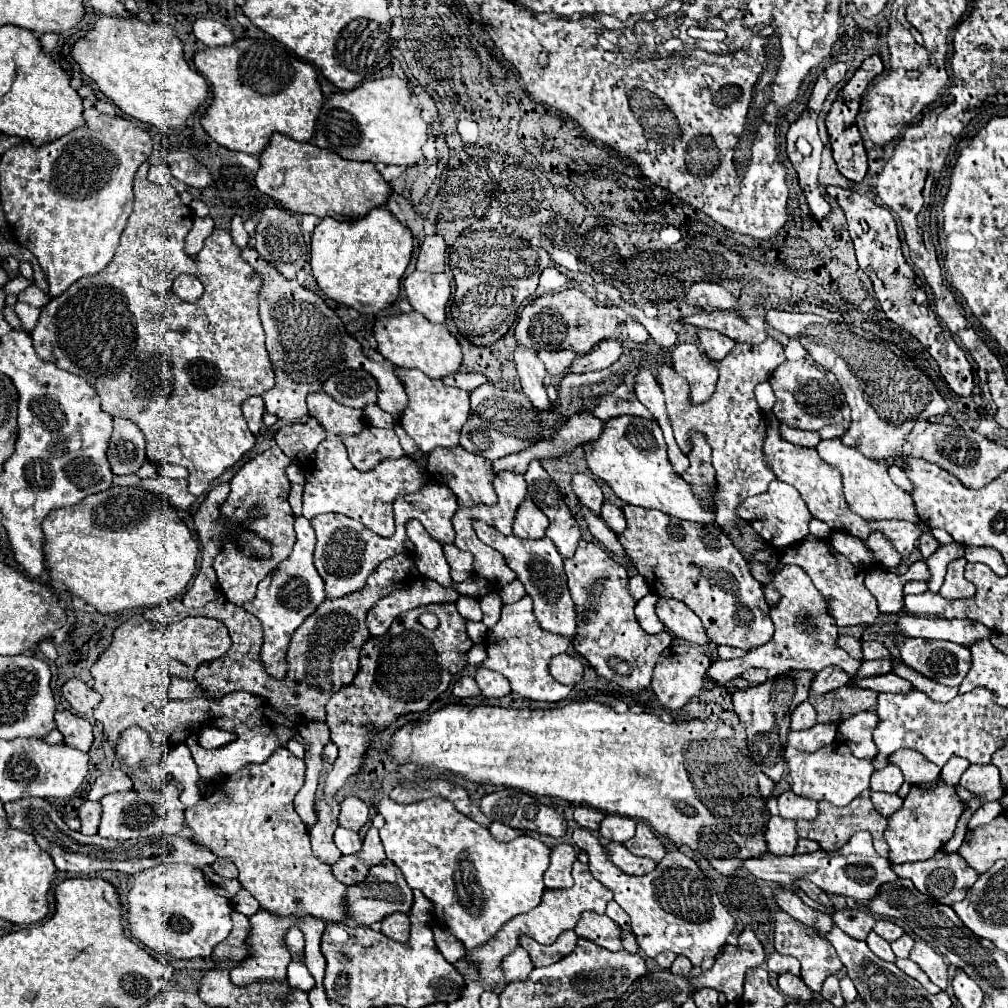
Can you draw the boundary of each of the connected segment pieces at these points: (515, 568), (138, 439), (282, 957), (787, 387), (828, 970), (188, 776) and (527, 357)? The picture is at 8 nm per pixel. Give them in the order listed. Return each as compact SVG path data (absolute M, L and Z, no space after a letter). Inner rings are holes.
M477 519L473 521L473 529L485 545L497 549L505 557L511 571L525 585L527 595L533 599L535 617L541 623L541 627L545 627L547 631L553 631L553 633L559 633L559 635L565 635L565 637L573 639L575 633L577 633L577 623L575 623L577 613L573 609L573 599L571 599L571 593L569 593L569 587L567 587L563 557L559 555L553 541L547 539L547 537L543 537L539 541L525 541L525 539L519 539L517 535L513 535L513 533L503 535L495 527L489 527L485 521L477 521Z
M115 417L115 429L111 435L111 445L107 451L111 471L115 475L129 475L135 473L147 459L145 455L145 439L135 423Z
M245 889L237 893L231 903L233 903L233 909L247 915L251 921L249 959L245 959L245 963L239 963L237 967L231 969L231 981L235 985L247 985L253 981L283 981L287 977L287 965L291 963L291 955L285 947L285 933L291 927L289 917L277 917L265 909L259 909L257 899L253 899L253 895L249 895L249 891Z
M785 361L775 369L769 383L773 385L773 391L777 397L773 413L781 423L791 427L801 427L803 431L819 431L825 425L841 421L843 401L833 391L825 373L815 365L809 365L803 361Z
M775 913L775 951L781 955L791 955L801 961L801 979L811 991L821 991L821 985L827 975L835 975L843 969L841 959L837 959L837 951L833 951L833 945L821 937L813 927L797 923L787 913Z
M185 743L175 745L173 749L169 749L167 757L165 757L167 769L171 773L171 777L183 787L181 791L181 801L187 807L193 807L201 801L201 793L197 789L197 781L199 781L199 773L195 767L195 761L191 757L191 751Z
M517 345L513 355L515 355L515 369L519 373L523 393L531 399L531 403L537 409L551 409L551 401L547 399L545 383L543 383L547 371L545 371L543 363L539 361L537 353L529 351L529 347Z

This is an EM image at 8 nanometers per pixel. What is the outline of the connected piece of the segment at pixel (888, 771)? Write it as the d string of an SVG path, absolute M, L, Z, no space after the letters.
M885 765L883 769L877 769L871 775L871 789L873 791L897 793L901 785L903 785L903 775L897 765Z

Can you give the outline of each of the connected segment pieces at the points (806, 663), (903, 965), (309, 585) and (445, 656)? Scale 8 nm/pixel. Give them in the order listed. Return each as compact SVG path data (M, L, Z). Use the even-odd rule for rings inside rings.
M787 565L783 571L779 571L773 579L775 589L781 593L781 603L771 609L771 621L775 623L775 635L765 647L757 647L755 651L749 651L741 659L733 661L713 661L707 679L719 687L727 685L731 679L741 677L747 669L753 667L763 667L771 671L773 675L785 675L789 669L797 671L813 671L819 673L821 669L835 665L841 667L849 677L857 673L861 667L861 661L853 661L843 649L837 649L837 625L827 613L827 601L823 595L817 591L809 575L797 567L797 565Z
M895 959L895 964L904 973L919 981L919 983L929 991L929 993L939 993L939 991L941 991L939 987L935 987L935 985L929 981L929 977L923 973L919 966L916 963L913 963L911 959Z
M301 515L295 519L295 533L297 533L297 541L291 555L283 563L279 563L279 567L259 583L255 597L249 603L243 603L243 609L261 621L261 627L263 627L261 661L263 661L265 671L275 679L285 679L287 675L285 653L289 649L291 635L325 601L323 579L319 577L313 565L315 533L313 533L311 523Z
M435 603L407 611L393 621L393 627L385 635L371 637L365 643L359 655L361 667L353 683L349 687L341 687L327 703L327 725L331 729L331 741L339 747L339 757L325 779L323 795L315 799L317 821L311 827L311 845L321 861L333 865L341 857L341 851L337 851L333 840L335 829L339 827L339 803L335 801L335 793L351 775L359 773L373 737L385 731L387 725L397 721L397 717L425 711L465 669L471 645L473 641L467 637L465 619L455 609L455 603ZM425 611L439 617L439 627L435 631L427 631L417 621Z

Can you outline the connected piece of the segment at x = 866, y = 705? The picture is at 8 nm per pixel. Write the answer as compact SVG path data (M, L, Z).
M845 685L827 695L817 695L817 701L815 699L811 699L811 701L817 711L819 723L831 721L835 725L841 725L851 715L871 709L877 703L877 693Z

